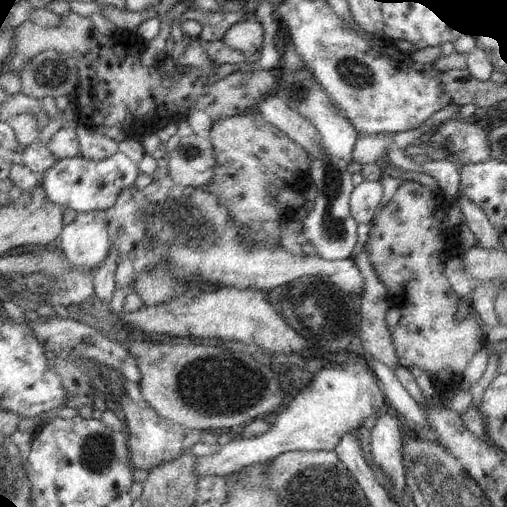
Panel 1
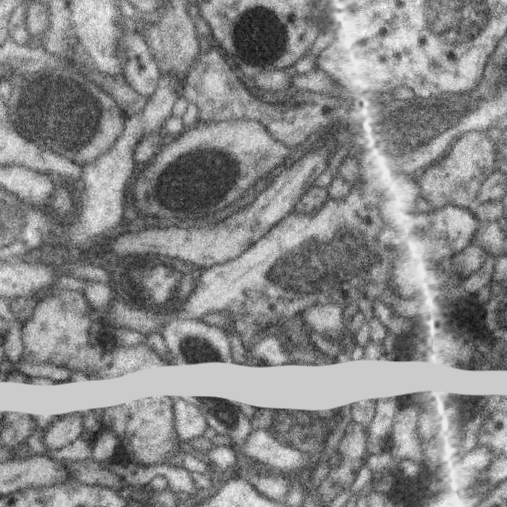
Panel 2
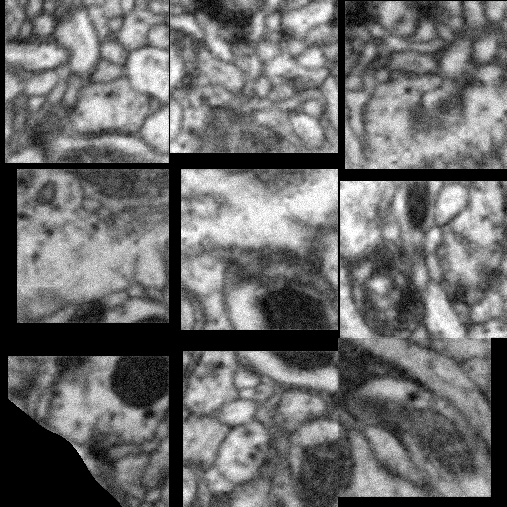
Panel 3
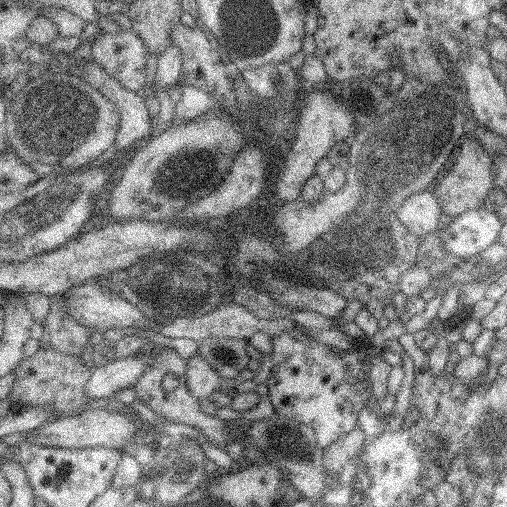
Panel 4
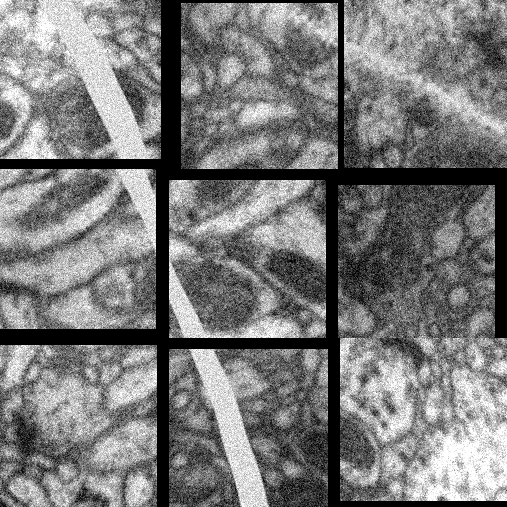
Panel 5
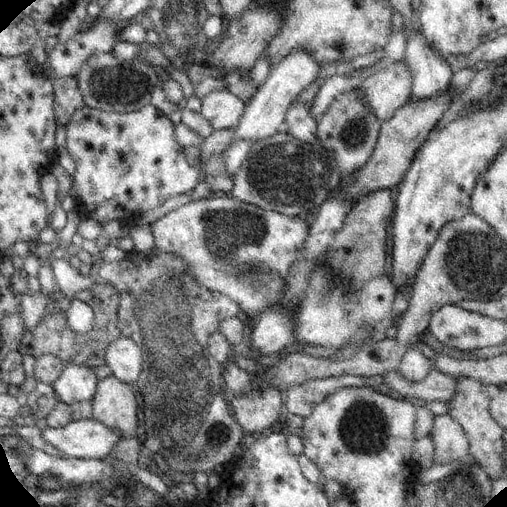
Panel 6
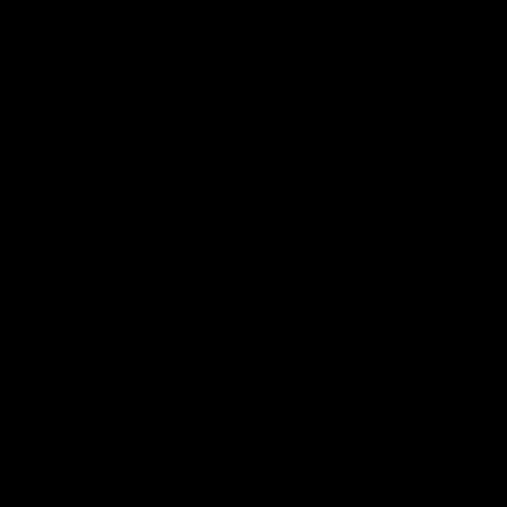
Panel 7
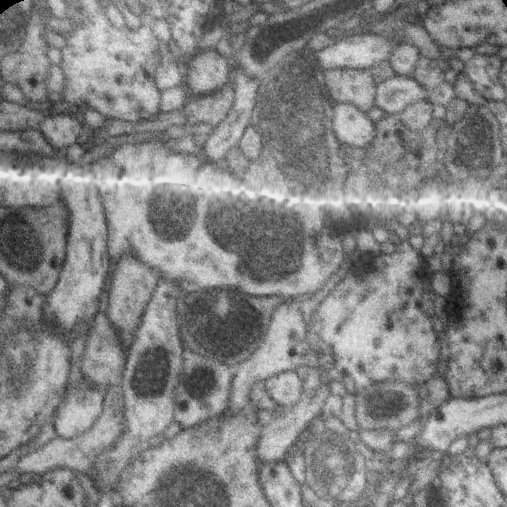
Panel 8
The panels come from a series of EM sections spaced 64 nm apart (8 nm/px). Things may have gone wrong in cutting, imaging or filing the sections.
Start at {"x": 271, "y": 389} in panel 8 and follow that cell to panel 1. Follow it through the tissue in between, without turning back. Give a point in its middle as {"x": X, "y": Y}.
{"x": 363, "y": 200}

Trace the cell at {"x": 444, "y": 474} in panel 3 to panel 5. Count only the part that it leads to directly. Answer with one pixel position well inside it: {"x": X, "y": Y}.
{"x": 30, "y": 218}

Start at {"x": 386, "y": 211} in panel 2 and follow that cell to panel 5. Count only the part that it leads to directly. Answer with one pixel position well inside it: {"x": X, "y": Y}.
{"x": 447, "y": 241}

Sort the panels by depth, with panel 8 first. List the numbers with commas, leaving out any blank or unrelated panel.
8, 6, 5, 4, 3, 2, 1

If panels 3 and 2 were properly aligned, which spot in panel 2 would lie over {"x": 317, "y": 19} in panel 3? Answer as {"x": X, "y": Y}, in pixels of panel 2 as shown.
{"x": 397, "y": 434}

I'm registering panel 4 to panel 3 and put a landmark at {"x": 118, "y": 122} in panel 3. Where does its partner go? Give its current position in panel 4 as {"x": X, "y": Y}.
{"x": 451, "y": 177}

